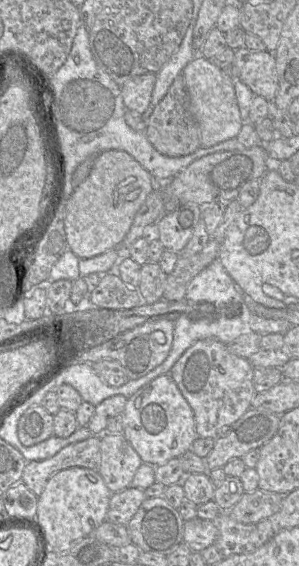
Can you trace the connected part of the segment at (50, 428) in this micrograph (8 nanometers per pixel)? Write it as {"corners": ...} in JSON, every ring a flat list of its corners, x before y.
{"corners":[[42,405,27,409,18,422,18,438,30,447,54,435,54,415]]}

